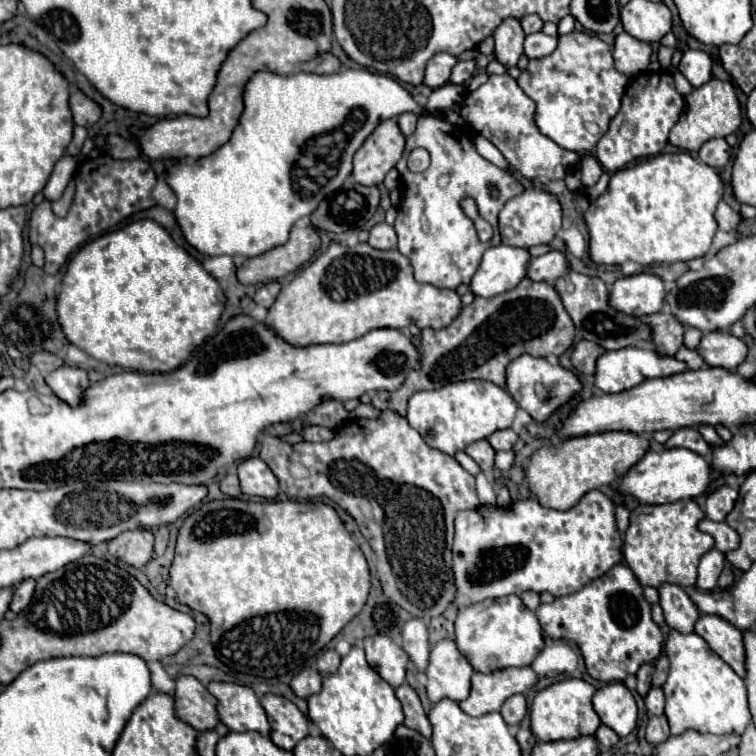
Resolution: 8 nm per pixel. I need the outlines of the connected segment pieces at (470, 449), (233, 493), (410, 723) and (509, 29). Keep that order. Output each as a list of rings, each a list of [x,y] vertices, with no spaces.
[[[483,439],[483,441],[475,441],[471,445],[467,445],[467,449],[463,449],[483,471],[491,471],[493,469],[493,457],[495,451],[491,449],[491,445]]]
[[[225,475],[221,481],[219,481],[219,487],[225,495],[229,497],[239,497],[241,495],[241,487],[239,487],[239,479],[237,475]]]
[[[407,683],[397,687],[395,693],[397,693],[397,699],[403,703],[403,711],[405,711],[405,723],[403,725],[407,725],[409,729],[415,729],[423,737],[431,739],[431,725],[429,725],[429,719],[423,711],[423,705],[421,705],[417,693]]]
[[[507,17],[507,21],[503,21],[499,29],[495,29],[493,37],[495,37],[495,57],[505,67],[517,65],[519,57],[523,55],[523,39],[525,39],[521,21],[515,17]]]

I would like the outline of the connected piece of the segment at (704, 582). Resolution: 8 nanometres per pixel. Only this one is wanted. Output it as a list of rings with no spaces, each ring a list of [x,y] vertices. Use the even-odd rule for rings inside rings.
[[[711,549],[701,557],[699,577],[697,577],[697,587],[701,591],[717,589],[717,579],[719,579],[719,573],[723,571],[723,559],[725,557],[717,549]]]

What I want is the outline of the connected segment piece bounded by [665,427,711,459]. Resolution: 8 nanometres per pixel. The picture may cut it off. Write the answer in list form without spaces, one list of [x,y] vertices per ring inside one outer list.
[[[691,427],[691,429],[677,429],[665,443],[667,449],[673,449],[673,447],[685,447],[685,449],[691,449],[693,453],[709,459],[711,457],[711,445],[701,437],[701,433]]]

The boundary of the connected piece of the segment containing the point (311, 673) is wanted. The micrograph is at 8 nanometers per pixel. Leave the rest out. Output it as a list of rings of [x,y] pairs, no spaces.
[[[303,669],[299,675],[295,675],[291,679],[291,689],[297,697],[307,699],[309,695],[319,693],[321,689],[321,673],[317,669]]]

